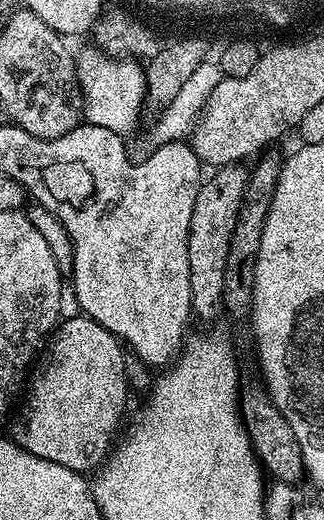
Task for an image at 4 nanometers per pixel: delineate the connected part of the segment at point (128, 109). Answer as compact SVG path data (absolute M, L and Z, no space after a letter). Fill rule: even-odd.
M96 47L89 48L76 61L76 75L86 102L86 121L128 135L140 121L140 108L146 105L145 66L136 59L108 56Z

